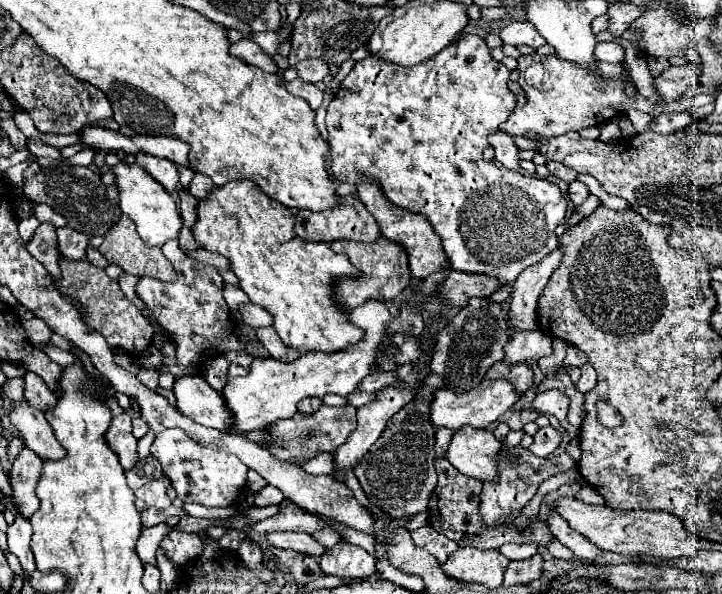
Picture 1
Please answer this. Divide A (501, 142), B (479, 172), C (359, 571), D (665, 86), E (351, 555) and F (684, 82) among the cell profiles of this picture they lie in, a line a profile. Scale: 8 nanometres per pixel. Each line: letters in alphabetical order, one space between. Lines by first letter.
A
B
C E
D F

